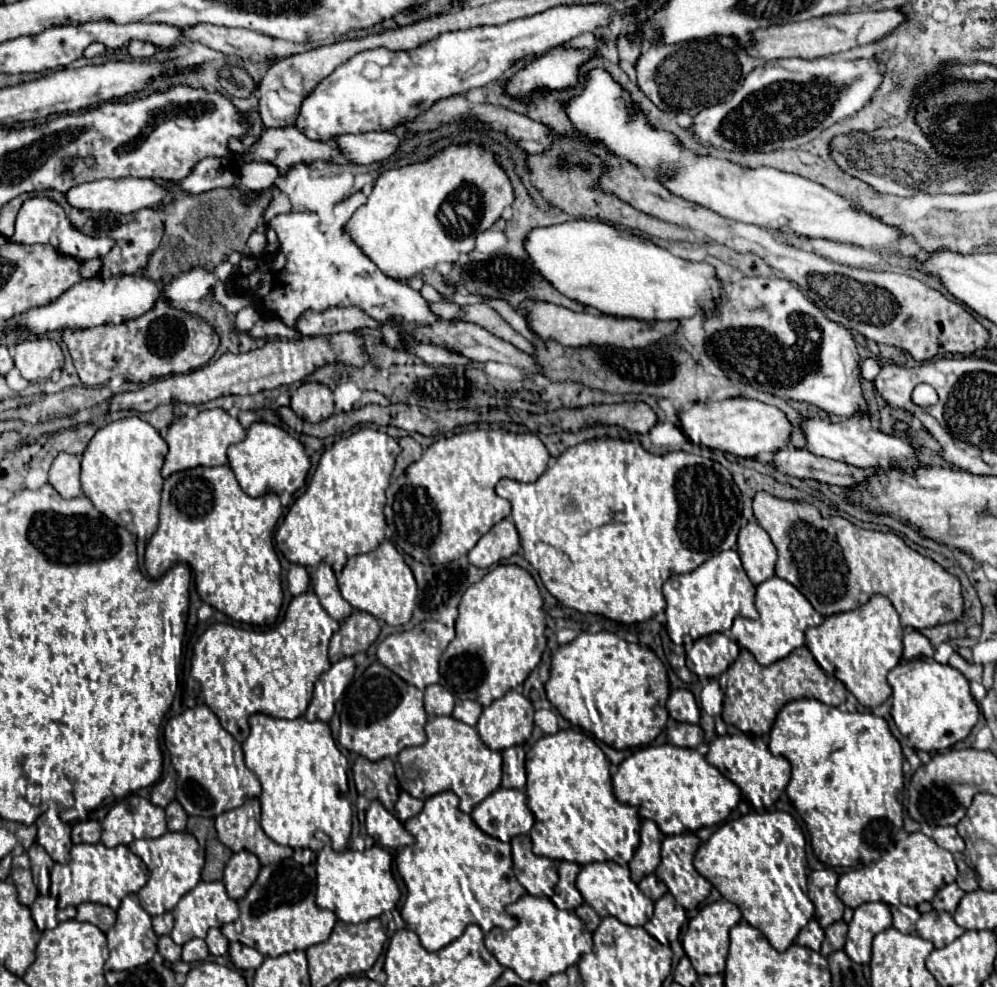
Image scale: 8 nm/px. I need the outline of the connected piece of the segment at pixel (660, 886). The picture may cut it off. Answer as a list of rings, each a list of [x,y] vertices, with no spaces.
[[[655,874],[645,876],[645,878],[639,882],[639,886],[641,886],[641,892],[643,892],[645,896],[653,898],[653,900],[659,900],[659,898],[667,892],[667,886],[665,886]]]

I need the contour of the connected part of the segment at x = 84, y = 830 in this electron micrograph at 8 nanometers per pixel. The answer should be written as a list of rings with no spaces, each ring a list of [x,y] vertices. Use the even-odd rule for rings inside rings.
[[[96,820],[78,821],[72,826],[71,841],[73,844],[95,844],[100,841],[101,832],[101,824]]]

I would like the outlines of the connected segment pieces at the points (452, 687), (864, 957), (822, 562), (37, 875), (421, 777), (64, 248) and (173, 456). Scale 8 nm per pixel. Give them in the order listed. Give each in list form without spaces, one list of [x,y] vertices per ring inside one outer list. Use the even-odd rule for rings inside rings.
[[[501,564],[489,574],[485,574],[479,582],[469,586],[459,604],[459,618],[455,622],[457,636],[441,656],[439,684],[445,686],[449,692],[453,692],[457,698],[475,700],[481,706],[489,706],[493,700],[501,698],[507,690],[523,684],[523,680],[531,674],[531,670],[535,670],[537,664],[541,662],[541,654],[547,643],[546,613],[543,612],[543,603],[533,576],[521,566]]]
[[[867,902],[855,908],[853,920],[849,922],[845,952],[855,964],[869,964],[871,942],[875,934],[891,926],[891,910],[883,902]]]
[[[767,492],[755,494],[753,512],[779,552],[775,574],[791,582],[821,616],[853,610],[873,594],[887,596],[901,618],[901,626],[915,630],[953,622],[963,614],[957,576],[909,548],[893,532],[857,530],[841,516],[821,516],[813,504],[775,498]]]
[[[37,842],[27,850],[27,854],[31,858],[31,872],[39,894],[48,895],[50,870],[55,862],[49,858],[49,854],[45,854],[45,848],[41,844],[37,844]]]
[[[433,716],[433,718],[429,718],[429,722],[425,726],[425,732],[427,732],[427,742],[425,744],[401,750],[397,760],[395,760],[395,772],[397,772],[397,780],[399,780],[401,788],[405,792],[409,792],[411,796],[419,798],[419,800],[427,800],[429,796],[451,790],[459,796],[461,810],[465,814],[469,814],[479,802],[483,802],[491,792],[495,792],[495,788],[500,787],[501,752],[489,750],[483,742],[479,744],[477,730],[469,724],[465,724],[465,722],[457,722],[453,716]]]
[[[31,198],[31,200],[23,202],[23,206],[17,214],[15,234],[11,236],[11,240],[17,244],[29,244],[29,246],[31,244],[49,244],[57,252],[67,254],[79,262],[89,260],[89,258],[103,258],[115,244],[111,238],[89,238],[89,236],[81,234],[79,230],[75,230],[69,224],[63,208],[49,198]]]
[[[223,408],[215,410],[203,410],[195,418],[181,416],[171,422],[169,432],[167,432],[167,444],[169,452],[165,456],[163,464],[163,478],[179,472],[179,470],[189,470],[195,466],[223,466],[227,464],[227,448],[233,442],[241,442],[245,438],[245,430],[239,424],[237,418],[229,416]]]

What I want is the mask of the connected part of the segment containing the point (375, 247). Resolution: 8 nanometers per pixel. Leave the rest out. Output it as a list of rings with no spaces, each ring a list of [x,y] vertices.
[[[451,144],[423,162],[383,172],[377,178],[367,204],[349,220],[347,230],[383,274],[391,278],[413,278],[425,268],[435,268],[439,262],[455,262],[461,252],[471,252],[475,248],[475,238],[489,230],[513,200],[513,184],[507,172],[495,162],[493,152],[485,150],[481,144]]]

